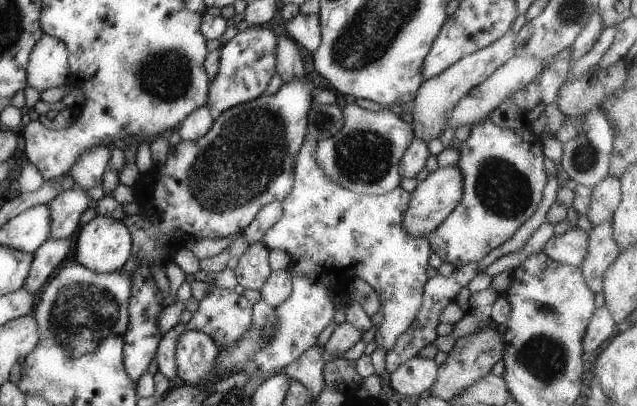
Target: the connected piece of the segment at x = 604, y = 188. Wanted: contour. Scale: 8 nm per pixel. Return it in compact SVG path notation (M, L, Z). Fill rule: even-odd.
M611 174L592 187L591 206L587 218L593 228L605 220L612 220L615 209L621 202L621 195L621 180L613 178Z

